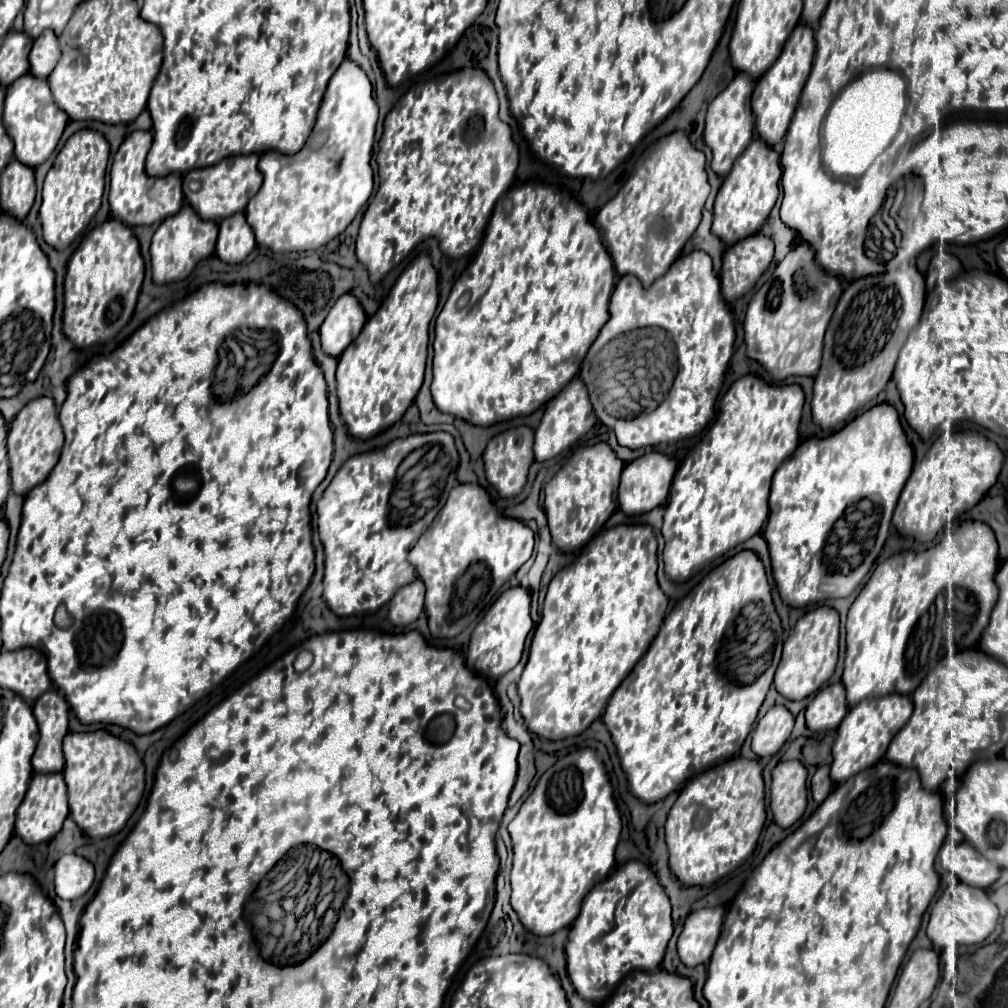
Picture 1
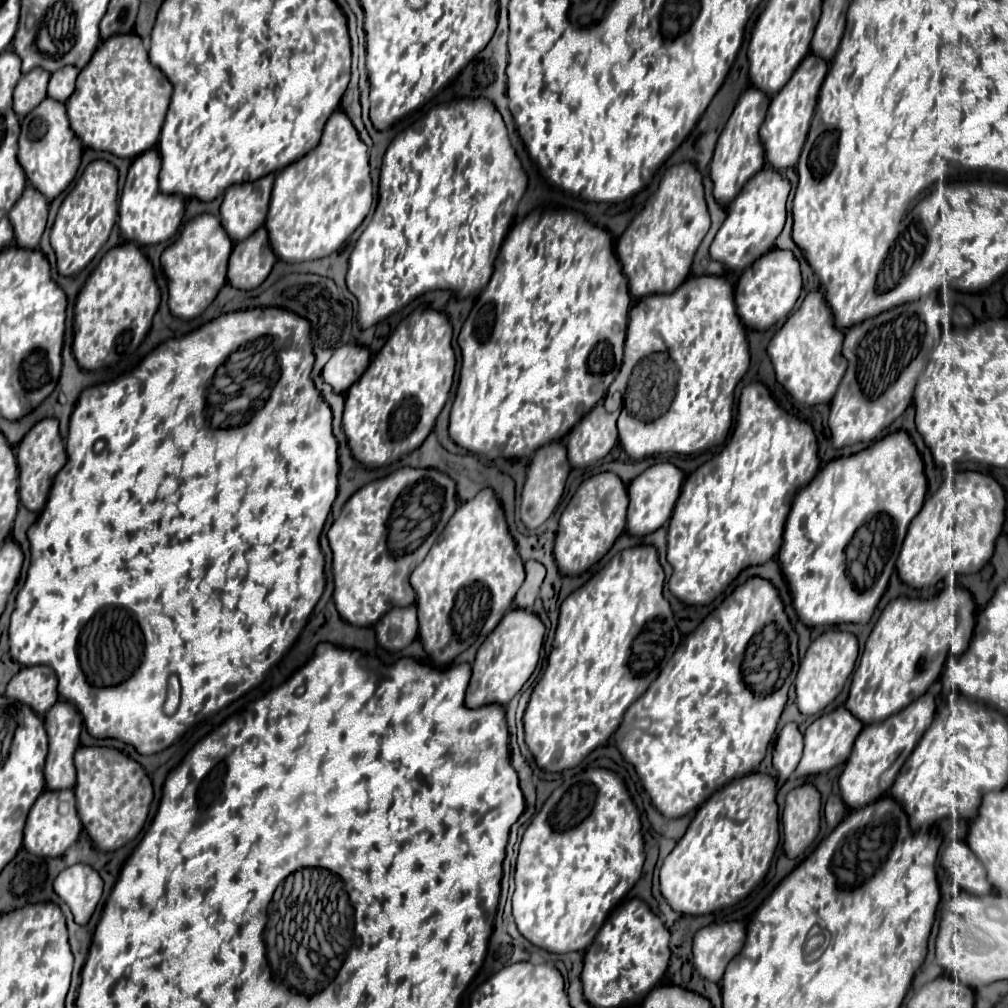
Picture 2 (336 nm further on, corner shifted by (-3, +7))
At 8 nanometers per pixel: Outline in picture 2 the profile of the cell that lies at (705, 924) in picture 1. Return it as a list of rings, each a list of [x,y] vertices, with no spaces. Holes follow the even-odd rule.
[[[740,921],[714,923],[694,935],[694,967],[712,981],[720,983],[728,963],[740,953],[746,941],[746,925]]]

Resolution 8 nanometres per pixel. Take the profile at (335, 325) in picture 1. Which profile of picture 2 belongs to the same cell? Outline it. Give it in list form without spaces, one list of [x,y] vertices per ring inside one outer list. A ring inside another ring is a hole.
[[[344,345],[334,351],[332,359],[326,363],[322,377],[334,389],[334,393],[346,393],[370,365],[370,351],[360,345]]]

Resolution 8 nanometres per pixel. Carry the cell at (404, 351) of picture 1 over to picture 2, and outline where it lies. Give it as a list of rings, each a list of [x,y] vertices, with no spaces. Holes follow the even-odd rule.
[[[426,307],[416,309],[376,353],[362,381],[346,393],[342,427],[354,459],[374,469],[392,465],[418,449],[448,401],[454,367],[452,327],[446,315]]]

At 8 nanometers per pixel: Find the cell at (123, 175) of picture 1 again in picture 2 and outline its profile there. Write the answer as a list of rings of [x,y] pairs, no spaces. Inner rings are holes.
[[[146,151],[140,157],[136,157],[130,165],[124,191],[120,197],[120,209],[118,209],[118,227],[124,237],[124,241],[136,243],[140,247],[156,245],[172,239],[182,223],[184,215],[184,203],[182,197],[170,197],[160,191],[158,187],[158,173],[160,173],[160,157],[156,151]]]

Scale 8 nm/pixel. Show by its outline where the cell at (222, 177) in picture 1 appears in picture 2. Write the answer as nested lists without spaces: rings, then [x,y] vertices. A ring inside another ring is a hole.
[[[266,175],[254,183],[232,185],[224,193],[220,219],[222,225],[226,225],[226,231],[230,233],[232,241],[244,241],[264,225],[268,215],[272,185],[274,185],[274,175]]]

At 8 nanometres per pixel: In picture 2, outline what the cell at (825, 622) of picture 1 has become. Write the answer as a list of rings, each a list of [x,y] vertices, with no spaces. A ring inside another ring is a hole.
[[[826,631],[806,651],[796,675],[796,705],[802,715],[816,715],[826,709],[844,689],[858,659],[858,639],[846,631]]]

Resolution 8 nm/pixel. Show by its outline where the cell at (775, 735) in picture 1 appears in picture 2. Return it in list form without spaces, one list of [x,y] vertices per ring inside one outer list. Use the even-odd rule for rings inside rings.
[[[788,723],[784,725],[784,729],[780,731],[778,739],[776,739],[776,747],[774,747],[774,769],[778,771],[778,779],[780,783],[786,783],[788,777],[794,773],[794,769],[798,767],[800,759],[802,759],[802,733],[798,731],[796,723]]]

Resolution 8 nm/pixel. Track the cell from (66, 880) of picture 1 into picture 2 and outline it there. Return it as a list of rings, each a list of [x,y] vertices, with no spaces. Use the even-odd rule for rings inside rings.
[[[76,863],[64,869],[54,881],[54,893],[70,907],[78,925],[86,925],[90,921],[102,891],[102,877],[84,863]]]

